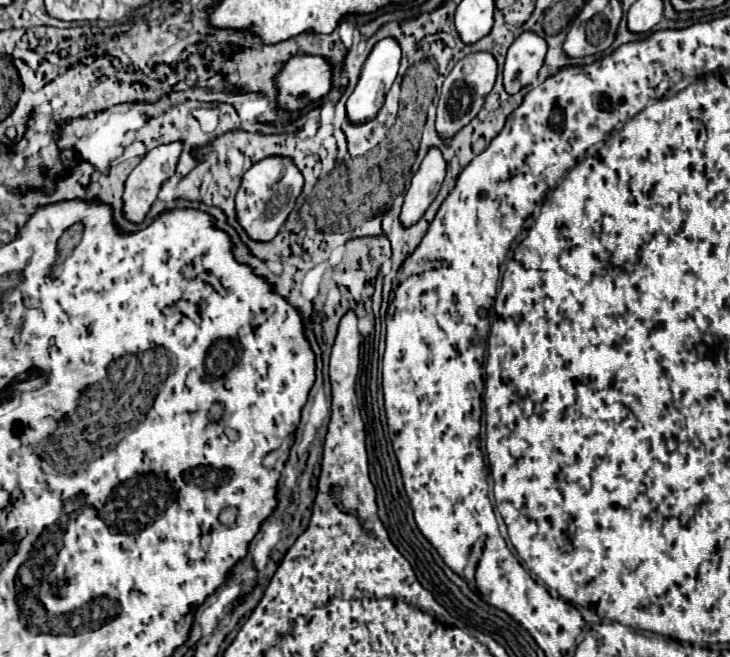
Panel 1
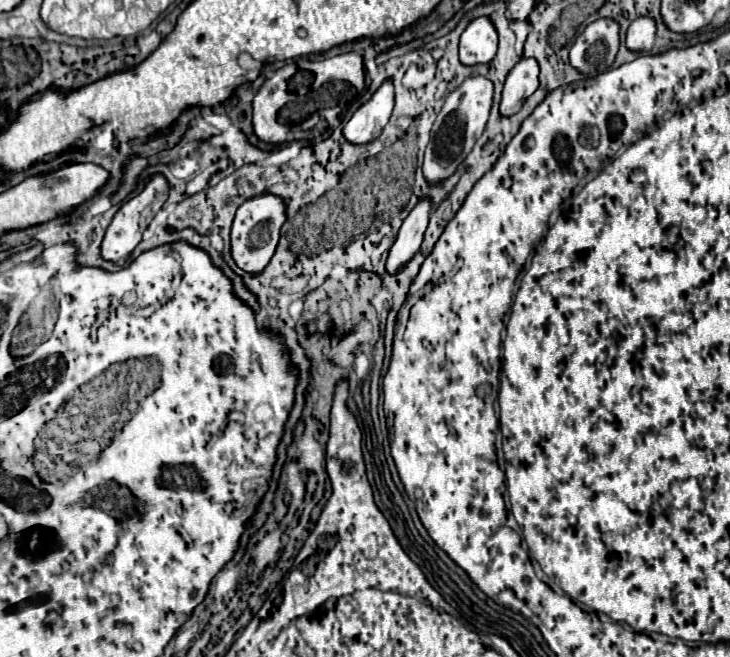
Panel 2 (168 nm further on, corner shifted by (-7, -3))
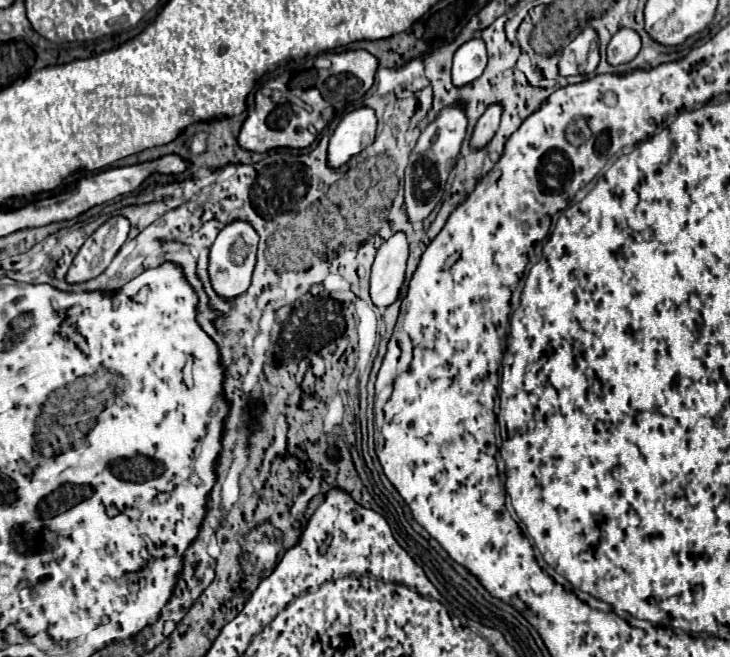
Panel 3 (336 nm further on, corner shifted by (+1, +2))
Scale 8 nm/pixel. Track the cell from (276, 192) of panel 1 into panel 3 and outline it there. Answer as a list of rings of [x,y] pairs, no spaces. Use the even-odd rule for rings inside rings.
[[[236,221],[226,225],[218,233],[208,259],[208,275],[216,295],[220,295],[226,301],[232,301],[250,287],[250,277],[256,263],[256,247],[258,247],[258,233],[252,229],[250,223]]]

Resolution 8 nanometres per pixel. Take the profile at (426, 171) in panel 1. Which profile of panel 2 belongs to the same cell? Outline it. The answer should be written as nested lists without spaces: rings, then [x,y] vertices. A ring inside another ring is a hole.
[[[424,196],[418,200],[418,204],[412,208],[412,212],[406,216],[406,220],[400,226],[400,232],[396,236],[394,246],[390,248],[386,270],[388,272],[398,272],[402,264],[406,264],[420,248],[424,232],[428,228],[428,216],[430,216],[430,198]]]

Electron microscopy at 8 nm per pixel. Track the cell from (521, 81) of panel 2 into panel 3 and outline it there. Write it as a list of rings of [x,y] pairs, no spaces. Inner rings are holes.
[[[492,105],[486,109],[486,113],[478,119],[474,131],[472,131],[472,137],[470,137],[470,147],[472,149],[482,149],[490,143],[492,135],[496,133],[498,129],[498,123],[500,123],[500,115],[502,115],[502,107],[498,105]]]

